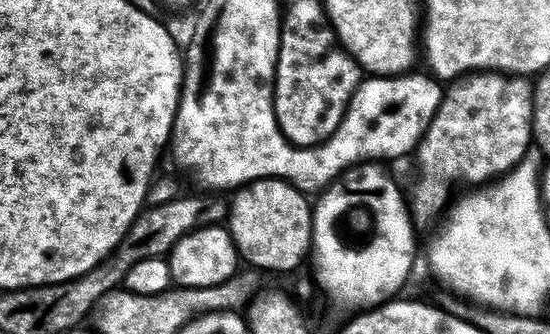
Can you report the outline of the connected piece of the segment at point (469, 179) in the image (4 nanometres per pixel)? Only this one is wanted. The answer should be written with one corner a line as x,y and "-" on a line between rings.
478,72
465,80
455,81
451,85
454,87
445,91
442,107
436,112
416,151
418,179
414,182
414,191
409,191
408,205
419,227
430,226
442,213
447,213
454,186
485,187
499,178
506,177
525,160
526,153
532,149
534,142
534,86
526,82
529,81
522,76

